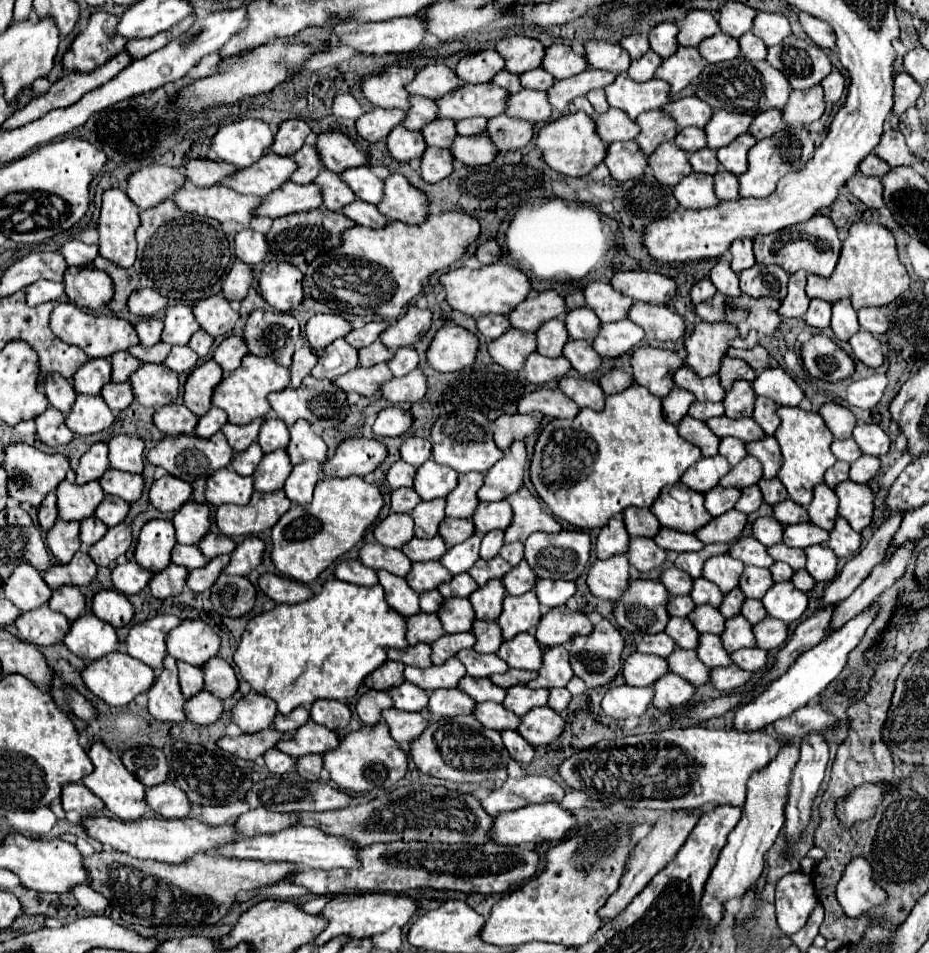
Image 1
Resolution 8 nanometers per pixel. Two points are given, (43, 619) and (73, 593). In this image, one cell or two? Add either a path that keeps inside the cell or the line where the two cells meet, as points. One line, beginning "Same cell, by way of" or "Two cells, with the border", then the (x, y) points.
Two cells, with the border (48, 604), (49, 609), (51, 611), (56, 611), (57, 613), (63, 614), (71, 622)

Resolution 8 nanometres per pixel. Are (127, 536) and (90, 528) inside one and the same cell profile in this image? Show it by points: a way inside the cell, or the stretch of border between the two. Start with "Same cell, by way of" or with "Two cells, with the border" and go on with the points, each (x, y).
Two cells, with the border (87, 549), (95, 545), (95, 543), (98, 543), (107, 534), (107, 531), (110, 528)

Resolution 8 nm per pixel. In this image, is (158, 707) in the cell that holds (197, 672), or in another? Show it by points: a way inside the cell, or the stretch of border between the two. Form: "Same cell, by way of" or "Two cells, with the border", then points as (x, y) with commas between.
Two cells, with the border (176, 661), (181, 691), (183, 692), (183, 695), (185, 696), (186, 700)

